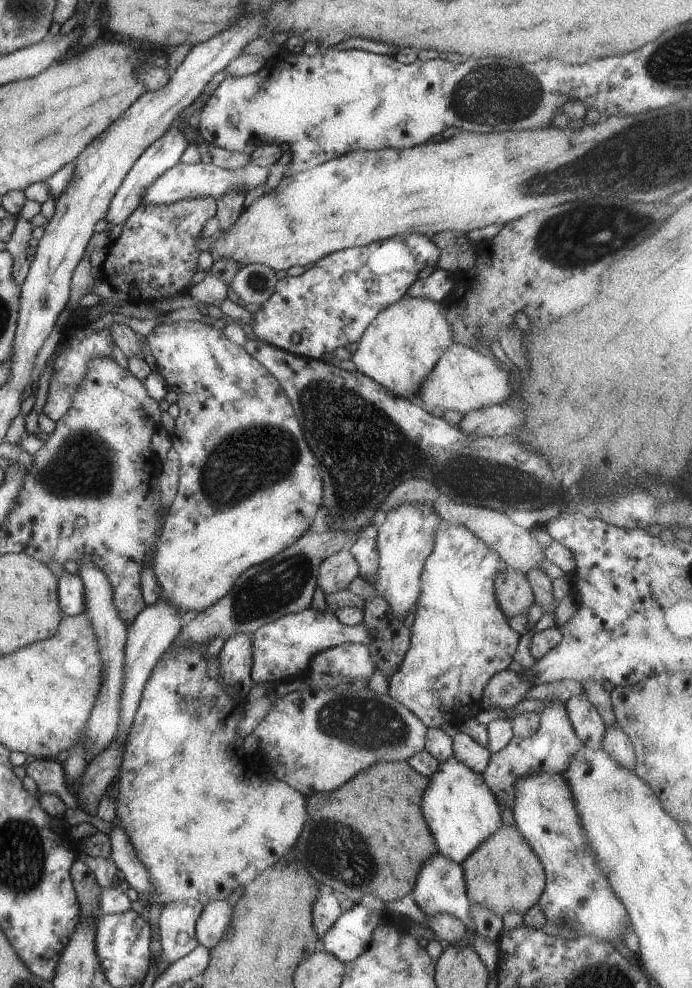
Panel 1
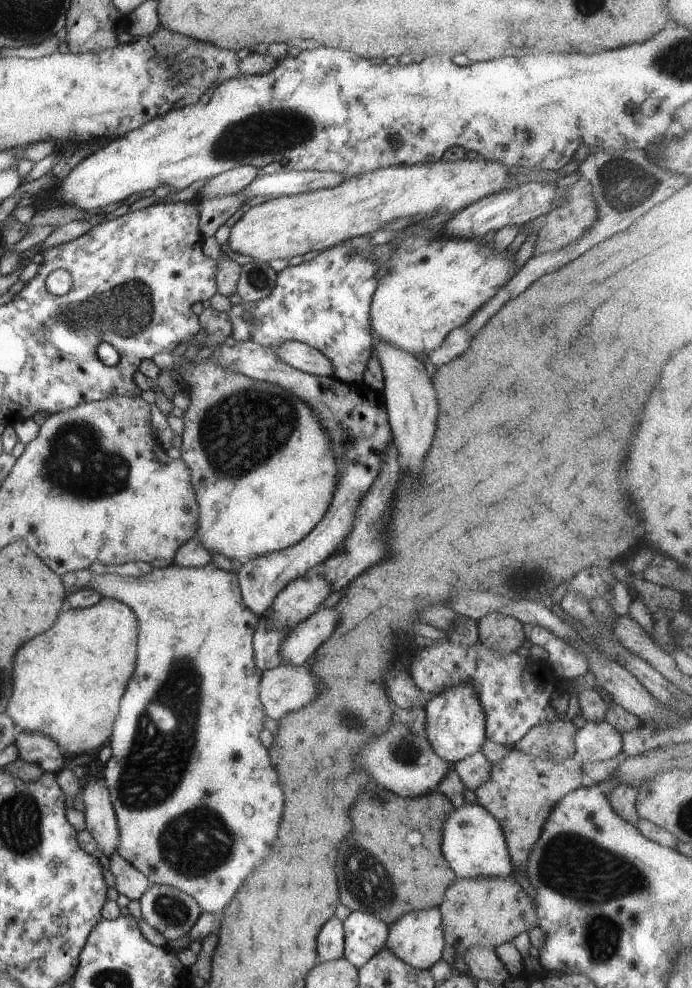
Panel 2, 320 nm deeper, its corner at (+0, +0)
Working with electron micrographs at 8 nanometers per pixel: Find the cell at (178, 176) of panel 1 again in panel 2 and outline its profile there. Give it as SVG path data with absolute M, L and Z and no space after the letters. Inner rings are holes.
M284 171L256 177L240 193L255 196L281 197L299 195L338 186L348 179L346 173L332 171Z

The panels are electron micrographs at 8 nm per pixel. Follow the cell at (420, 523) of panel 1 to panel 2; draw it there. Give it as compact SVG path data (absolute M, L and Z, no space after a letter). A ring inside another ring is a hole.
M384 339L373 342L372 352L383 370L384 404L392 434L396 438L396 446L400 450L402 464L410 474L418 474L424 464L428 444L432 442L432 436L436 432L436 418L438 418L438 400L431 377L428 376L424 366L425 360Z

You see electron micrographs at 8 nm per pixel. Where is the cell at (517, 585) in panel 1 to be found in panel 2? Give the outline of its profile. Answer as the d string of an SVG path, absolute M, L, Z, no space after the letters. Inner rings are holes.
M490 613L477 620L479 642L501 655L516 653L525 641L523 624L515 618Z

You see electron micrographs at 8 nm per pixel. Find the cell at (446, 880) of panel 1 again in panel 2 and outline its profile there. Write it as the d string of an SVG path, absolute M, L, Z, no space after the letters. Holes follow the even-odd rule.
M437 908L412 911L389 926L385 947L412 968L428 971L442 959L442 952L446 948L442 925L441 912Z

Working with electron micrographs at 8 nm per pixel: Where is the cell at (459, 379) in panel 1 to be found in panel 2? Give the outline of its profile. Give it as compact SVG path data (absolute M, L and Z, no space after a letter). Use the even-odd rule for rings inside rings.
M284 341L273 346L276 356L296 370L319 377L333 376L332 363L315 348L300 341Z

